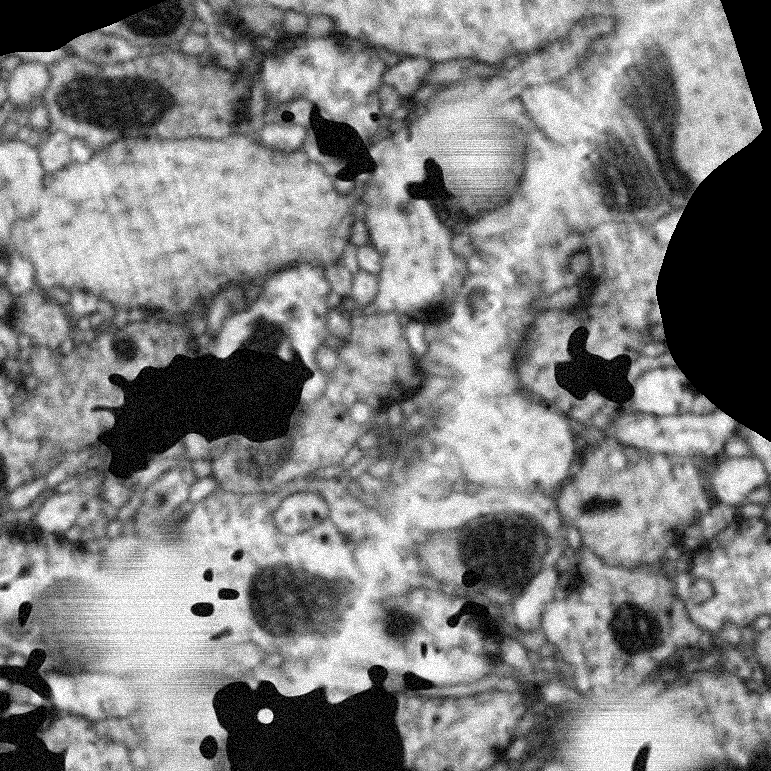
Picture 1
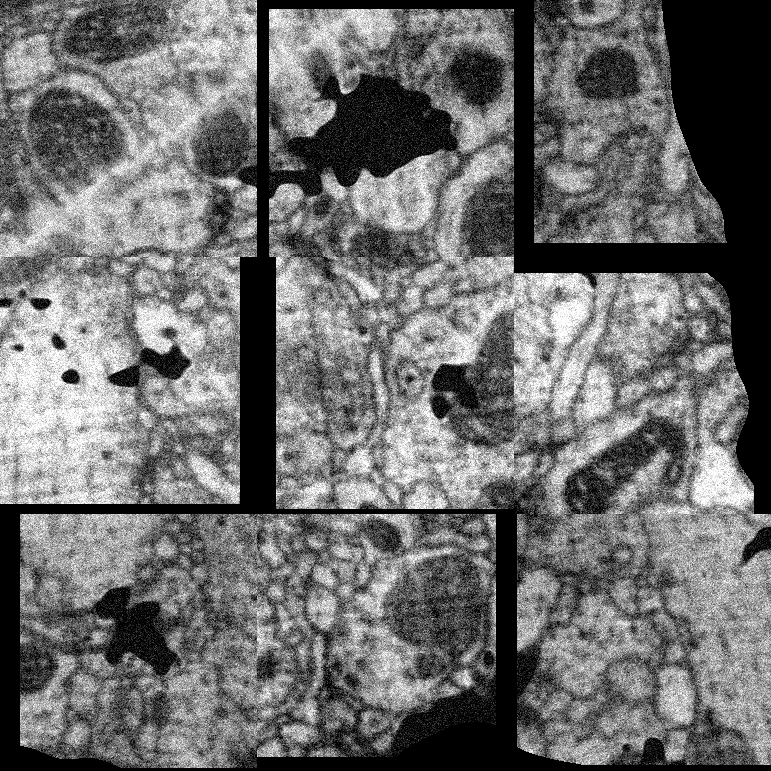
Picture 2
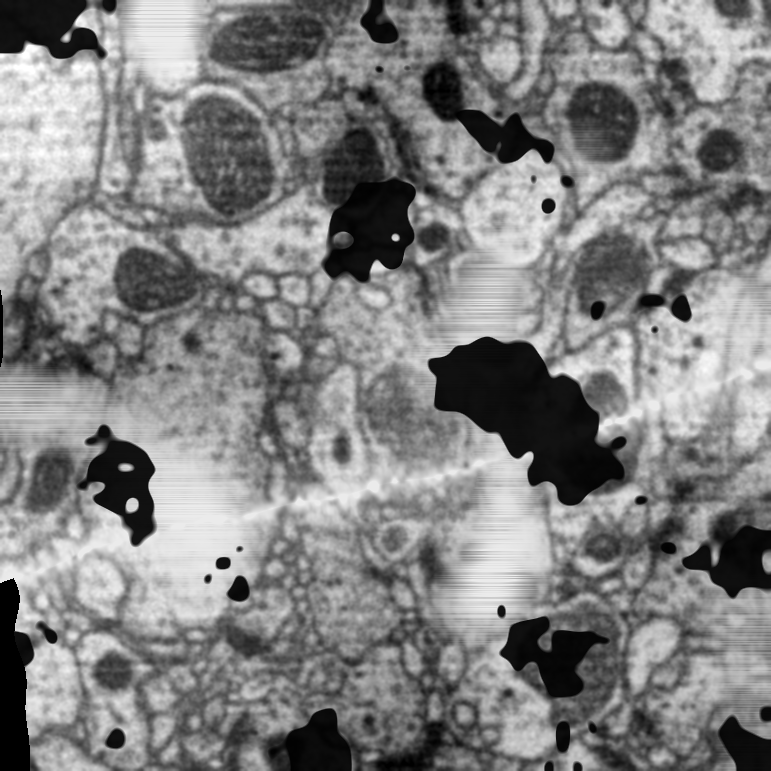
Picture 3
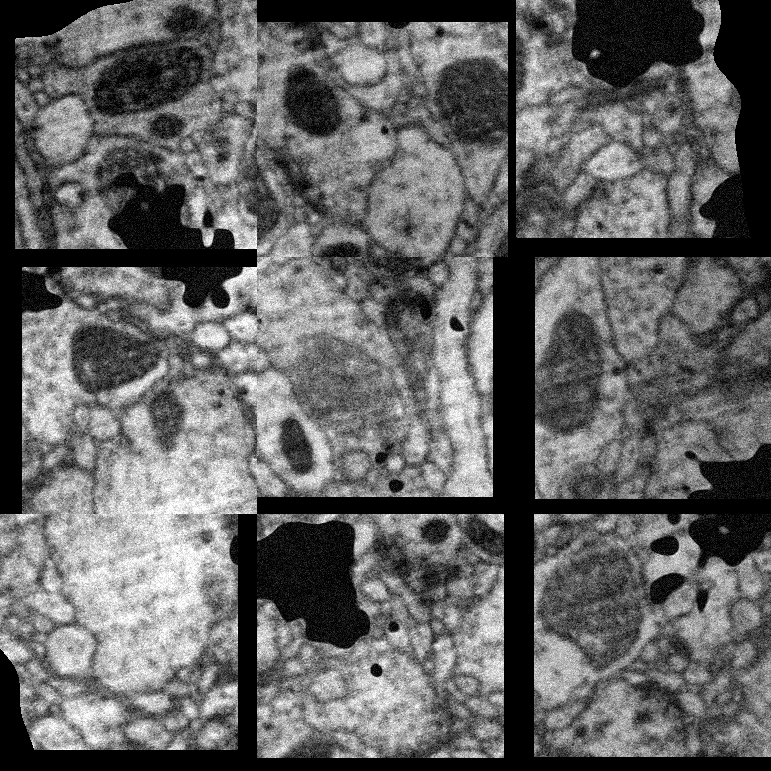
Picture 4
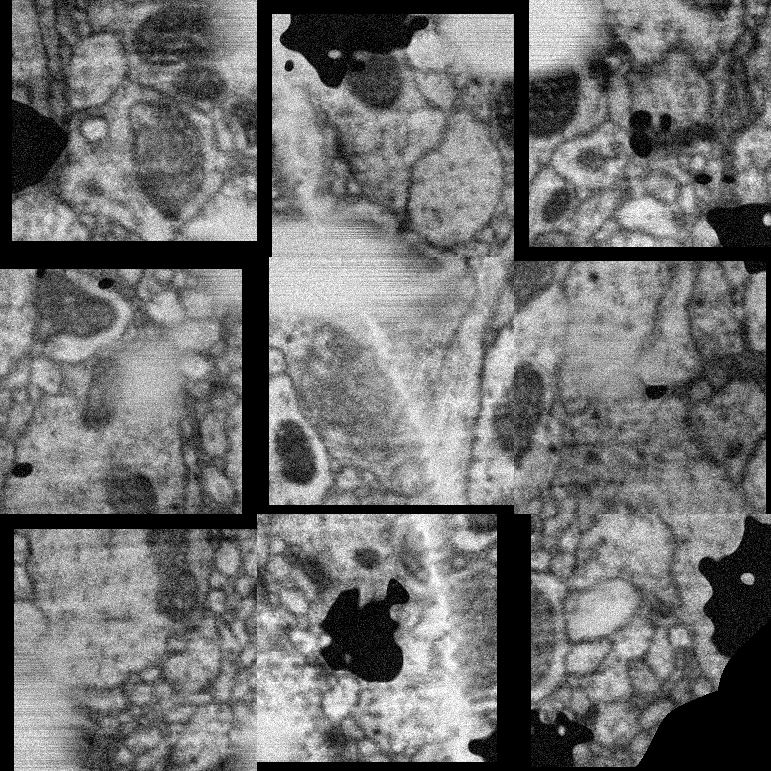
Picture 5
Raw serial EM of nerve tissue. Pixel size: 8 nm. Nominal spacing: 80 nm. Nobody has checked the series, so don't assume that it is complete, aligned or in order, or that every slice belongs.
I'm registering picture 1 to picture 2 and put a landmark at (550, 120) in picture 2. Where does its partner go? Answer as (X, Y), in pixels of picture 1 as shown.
(583, 578)

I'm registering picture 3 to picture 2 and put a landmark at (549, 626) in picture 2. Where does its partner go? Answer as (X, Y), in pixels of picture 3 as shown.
(656, 684)

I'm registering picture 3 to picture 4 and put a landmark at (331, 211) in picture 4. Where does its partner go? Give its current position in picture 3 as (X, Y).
(433, 189)

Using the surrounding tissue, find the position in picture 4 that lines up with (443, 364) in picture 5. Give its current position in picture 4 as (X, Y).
(436, 348)

